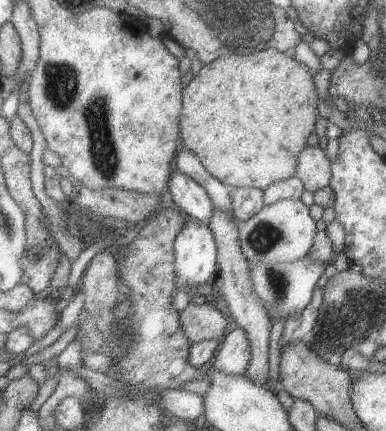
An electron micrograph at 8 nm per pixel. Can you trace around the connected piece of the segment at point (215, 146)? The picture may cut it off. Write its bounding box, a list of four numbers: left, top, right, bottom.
[181,49,322,191]

